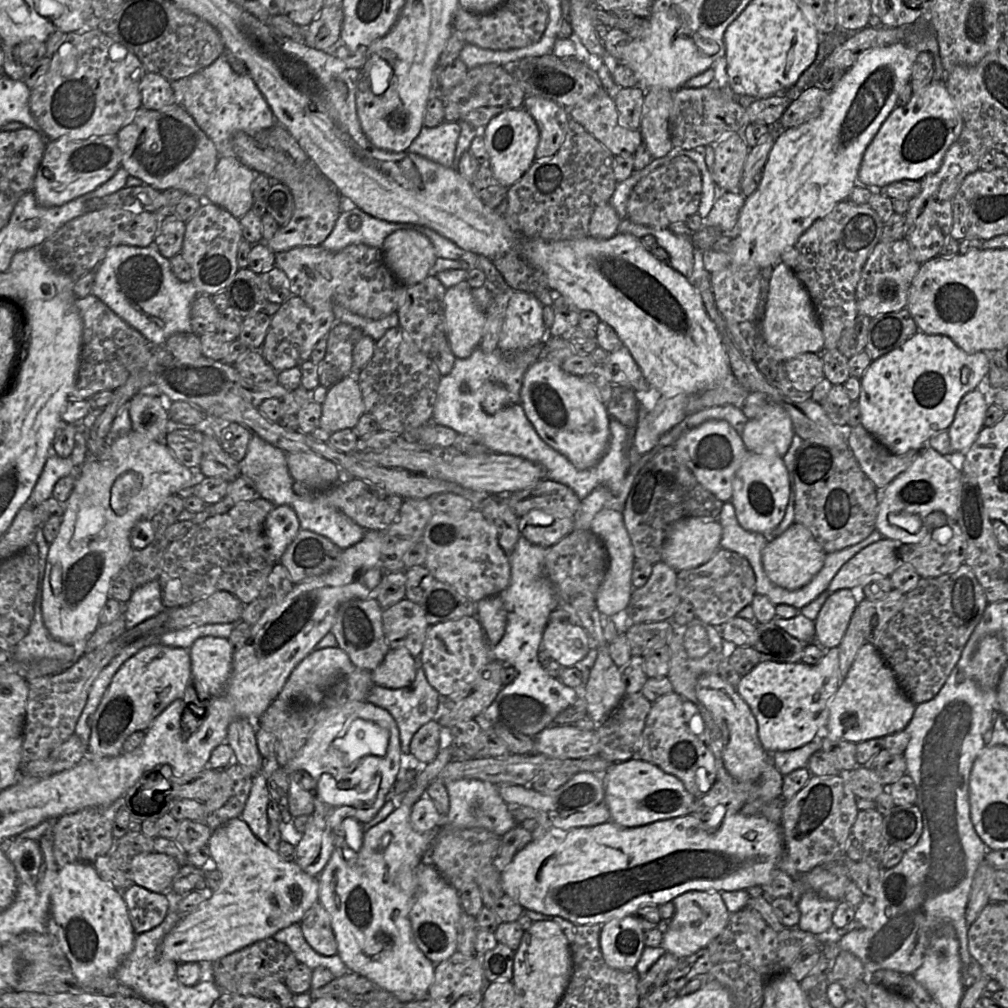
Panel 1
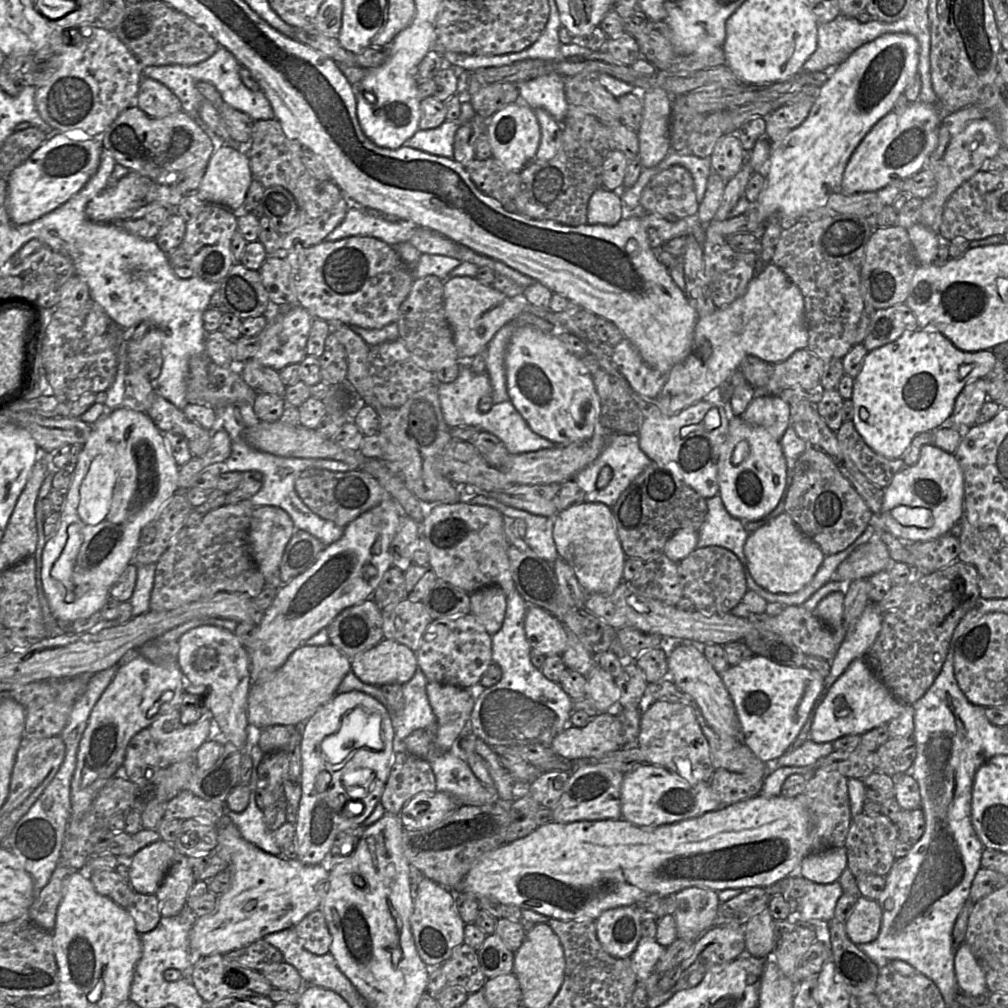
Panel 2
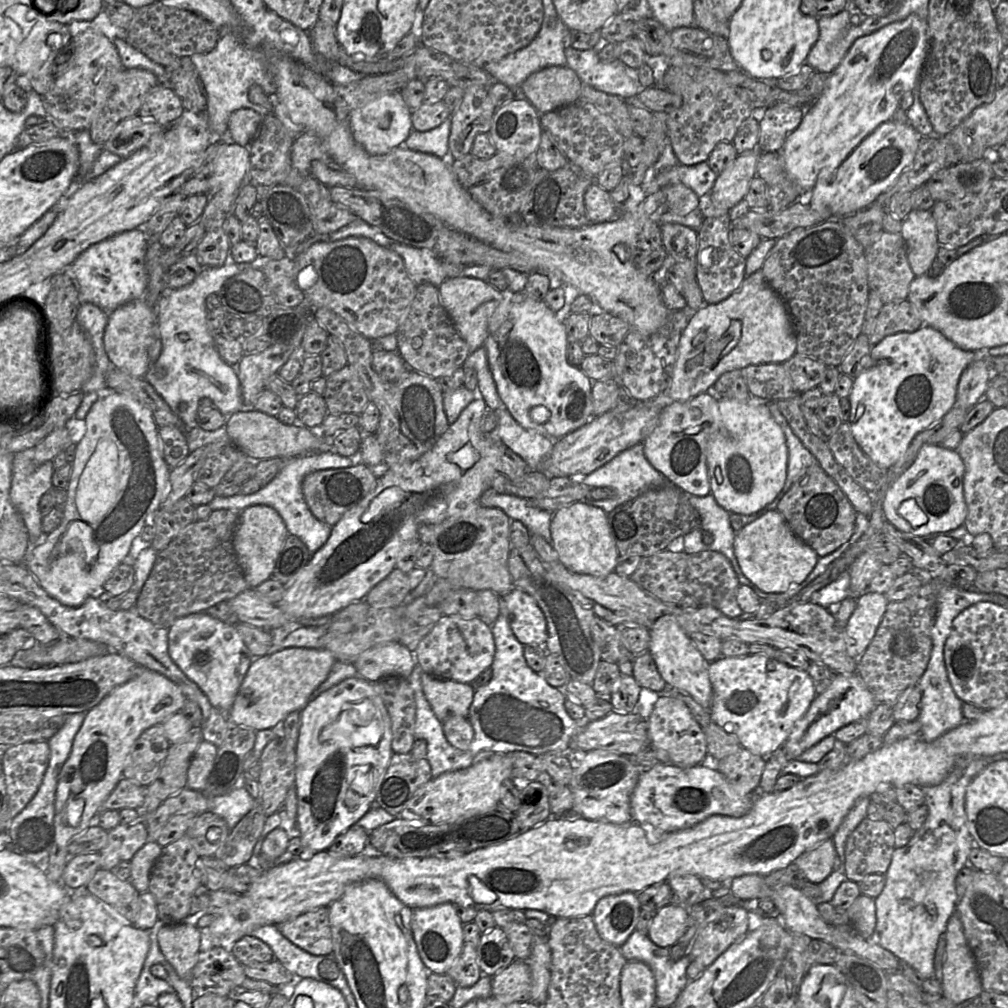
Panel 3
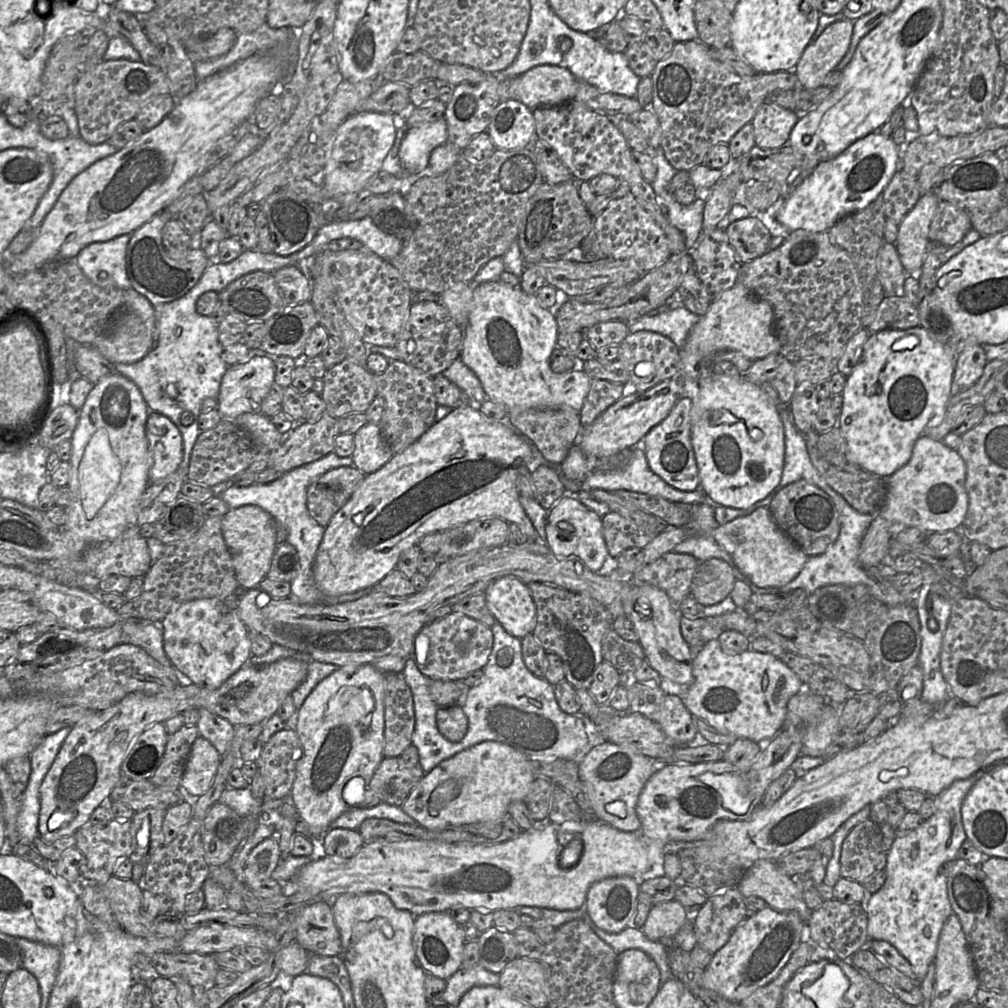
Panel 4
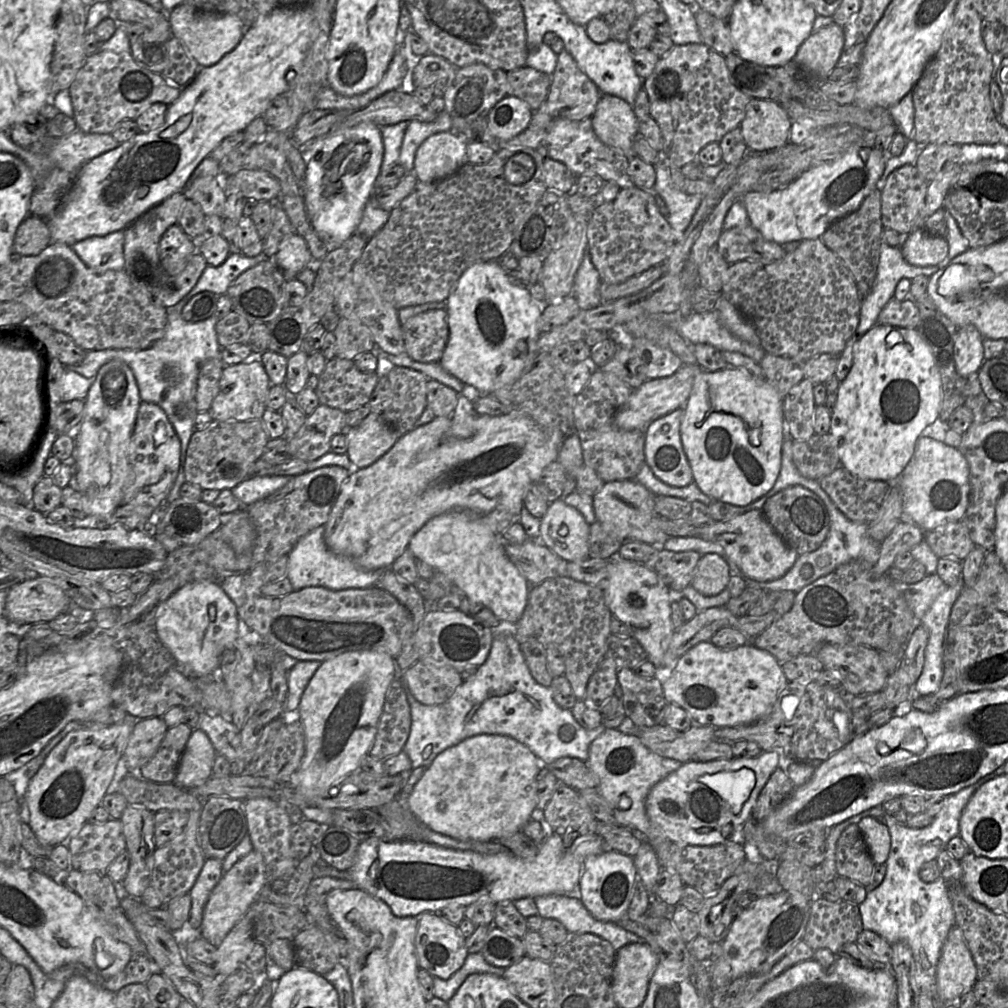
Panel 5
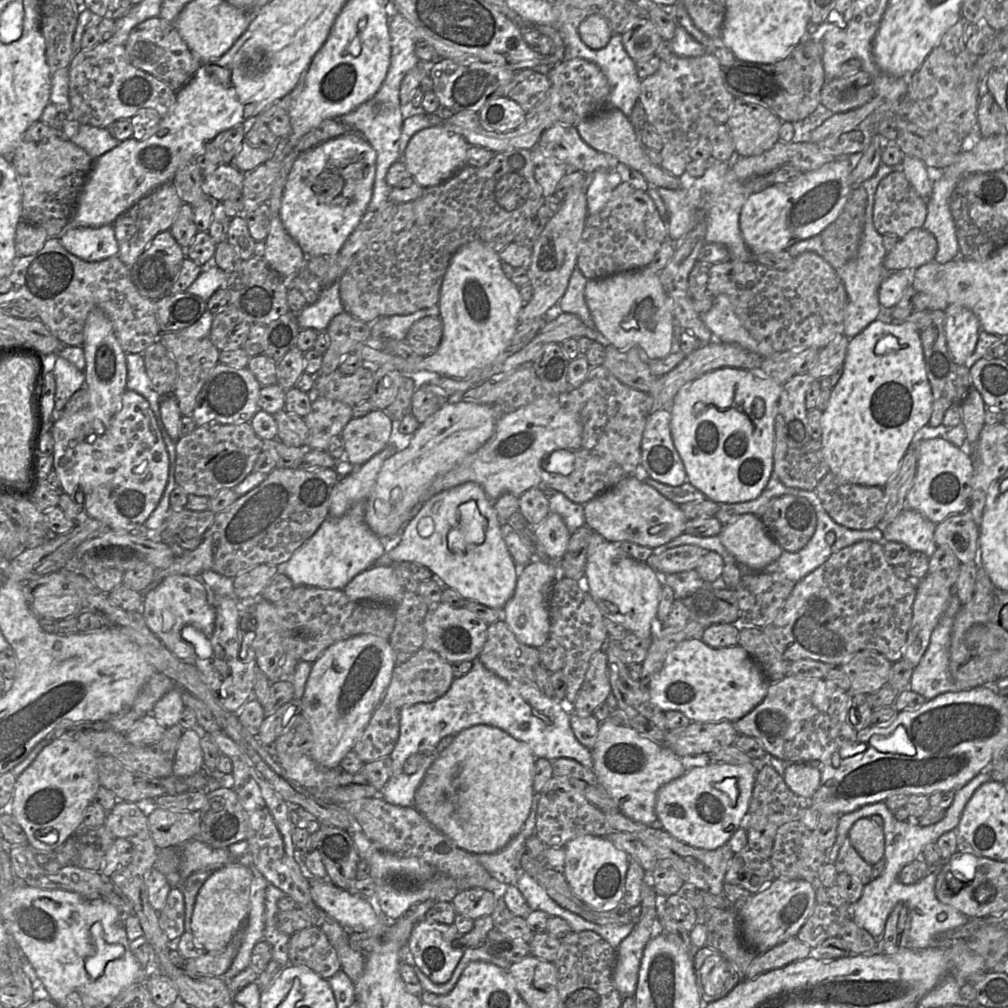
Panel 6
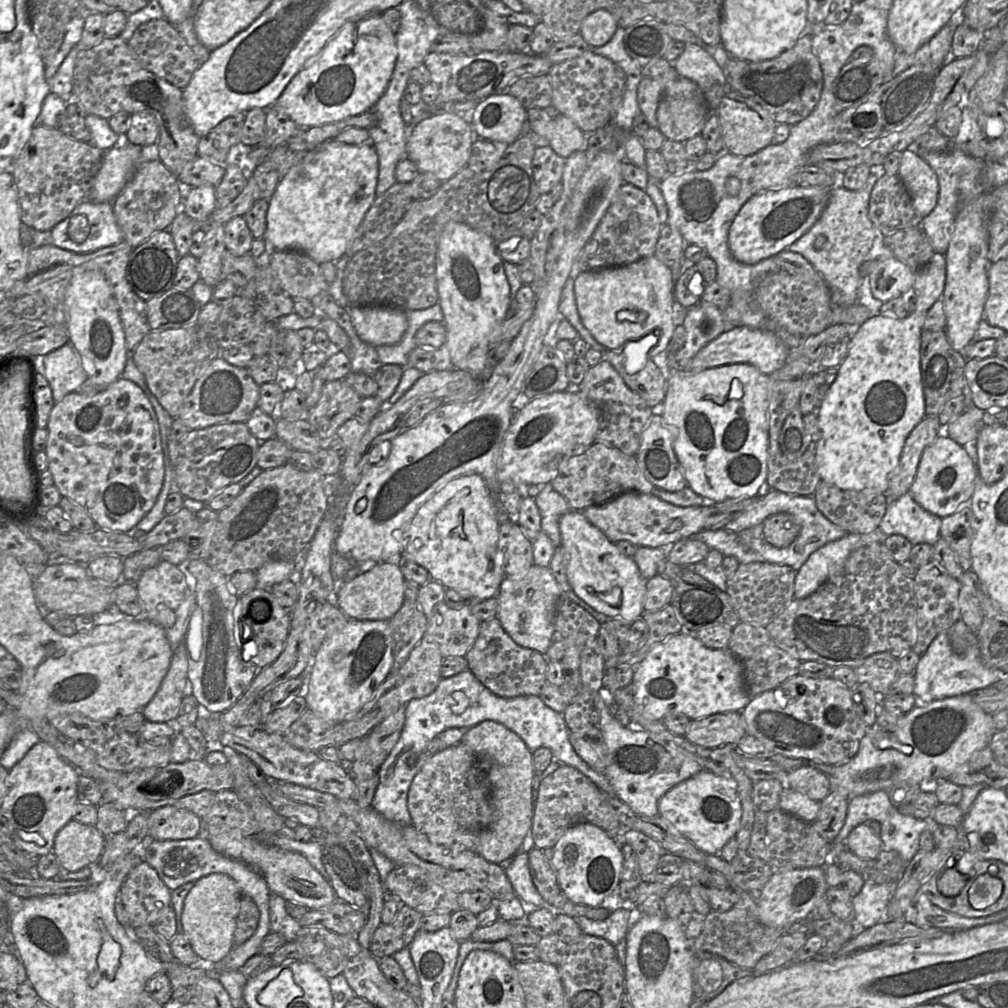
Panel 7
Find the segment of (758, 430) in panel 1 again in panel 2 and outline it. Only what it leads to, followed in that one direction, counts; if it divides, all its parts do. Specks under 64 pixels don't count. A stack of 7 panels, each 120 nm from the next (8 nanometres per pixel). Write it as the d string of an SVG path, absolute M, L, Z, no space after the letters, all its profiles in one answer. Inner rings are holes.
M770 394L754 397L746 411L739 416L747 423L764 427L776 440L780 441L790 425L791 408L779 395Z

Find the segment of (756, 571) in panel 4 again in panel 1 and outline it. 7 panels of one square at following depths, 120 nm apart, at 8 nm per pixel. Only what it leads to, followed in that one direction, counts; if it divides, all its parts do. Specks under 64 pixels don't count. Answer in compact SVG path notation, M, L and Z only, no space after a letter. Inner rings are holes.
M794 522L766 544L761 556L763 569L771 582L787 590L796 590L808 584L822 569L826 554L812 533L802 524Z

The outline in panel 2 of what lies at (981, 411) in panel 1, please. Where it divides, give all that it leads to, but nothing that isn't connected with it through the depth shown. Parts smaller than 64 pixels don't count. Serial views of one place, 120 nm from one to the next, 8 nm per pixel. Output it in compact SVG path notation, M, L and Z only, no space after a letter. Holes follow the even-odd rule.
M984 379L967 383L956 398L951 428L957 428L963 437L976 424L979 412L987 400Z

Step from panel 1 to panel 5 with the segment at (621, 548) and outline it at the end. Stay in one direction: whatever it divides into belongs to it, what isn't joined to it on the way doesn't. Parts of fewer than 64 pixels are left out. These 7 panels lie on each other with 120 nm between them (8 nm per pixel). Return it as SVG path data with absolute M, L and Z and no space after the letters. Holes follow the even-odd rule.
M563 499L550 503L545 516L541 519L540 532L544 544L564 560L571 562L590 558L590 525L576 508L567 505Z

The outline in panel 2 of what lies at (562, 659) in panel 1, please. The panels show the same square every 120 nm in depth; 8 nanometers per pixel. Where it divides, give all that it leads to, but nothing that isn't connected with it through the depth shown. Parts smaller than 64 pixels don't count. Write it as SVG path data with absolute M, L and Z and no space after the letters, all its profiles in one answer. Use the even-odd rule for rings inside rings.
M530 605L526 612L524 628L532 648L546 656L562 655L567 643L567 629L545 609Z

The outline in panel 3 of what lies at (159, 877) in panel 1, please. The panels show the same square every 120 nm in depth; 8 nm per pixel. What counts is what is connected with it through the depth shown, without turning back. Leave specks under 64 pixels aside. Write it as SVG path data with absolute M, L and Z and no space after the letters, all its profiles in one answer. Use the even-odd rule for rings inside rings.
M149 839L131 859L130 882L139 893L148 891L150 874L162 849L154 839Z

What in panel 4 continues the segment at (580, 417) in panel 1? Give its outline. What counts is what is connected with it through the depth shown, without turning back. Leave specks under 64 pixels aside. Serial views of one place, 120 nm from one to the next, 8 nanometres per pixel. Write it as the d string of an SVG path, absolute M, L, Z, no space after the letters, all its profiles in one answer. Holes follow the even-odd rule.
M501 281L474 285L472 310L467 326L463 329L463 345L459 359L479 378L487 398L511 408L555 408L569 406L580 412L590 389L591 378L580 366L565 373L555 373L550 367L550 357L557 347L558 327L555 313L543 308L535 295L527 294L520 287Z

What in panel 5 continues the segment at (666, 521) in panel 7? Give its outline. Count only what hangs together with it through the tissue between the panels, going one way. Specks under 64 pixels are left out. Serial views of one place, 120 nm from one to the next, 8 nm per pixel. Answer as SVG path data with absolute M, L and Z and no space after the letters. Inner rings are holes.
M634 479L611 481L593 495L593 508L597 521L610 536L620 541L642 541L653 545L656 550L663 550L662 545L670 538L657 528L655 495Z

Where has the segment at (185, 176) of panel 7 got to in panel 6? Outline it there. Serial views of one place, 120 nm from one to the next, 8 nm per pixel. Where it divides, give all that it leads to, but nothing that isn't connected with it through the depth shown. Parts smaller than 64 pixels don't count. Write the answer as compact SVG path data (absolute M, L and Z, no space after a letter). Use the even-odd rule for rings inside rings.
M221 163L212 173L203 177L202 188L205 194L213 201L222 202L231 196L242 195L245 173L231 163Z

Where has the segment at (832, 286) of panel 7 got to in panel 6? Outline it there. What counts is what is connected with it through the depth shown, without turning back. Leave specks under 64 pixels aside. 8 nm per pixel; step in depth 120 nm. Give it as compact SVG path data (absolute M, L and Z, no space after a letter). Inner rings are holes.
M881 164L876 173L861 184L867 193L867 205L865 209L864 228L856 257L848 262L840 261L833 254L827 252L822 245L821 234L802 240L790 246L786 251L794 258L805 252L814 252L827 261L837 272L842 280L847 293L847 305L844 310L844 334L853 338L863 331L870 323L878 319L881 311L879 303L879 288L881 283L891 273L884 265L887 251L883 244L883 236L875 229L873 223L874 197L880 181L888 174L901 170L901 164L888 166Z

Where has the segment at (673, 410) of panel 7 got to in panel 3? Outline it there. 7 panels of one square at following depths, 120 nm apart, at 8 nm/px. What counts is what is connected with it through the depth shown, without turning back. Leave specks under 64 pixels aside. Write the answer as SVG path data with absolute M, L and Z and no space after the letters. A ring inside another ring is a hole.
M723 397L718 404L724 427L730 435L725 437L717 432L709 438L706 463L710 493L716 502L729 513L752 514L772 502L784 486L788 459L785 434L767 405L753 405L747 401Z

